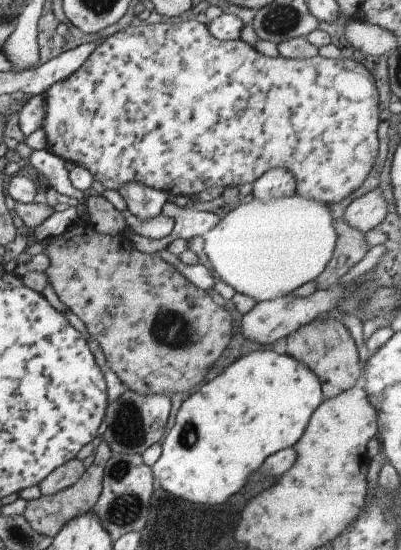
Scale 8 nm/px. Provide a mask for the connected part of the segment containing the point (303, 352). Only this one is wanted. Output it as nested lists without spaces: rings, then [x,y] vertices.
[[[323,314],[310,323],[302,325],[300,329],[292,331],[286,337],[285,353],[294,357],[296,361],[304,363],[320,381],[323,399],[330,399],[342,391],[360,384],[359,375],[361,363],[358,362],[358,352],[352,338],[352,332],[336,318],[333,314]]]

